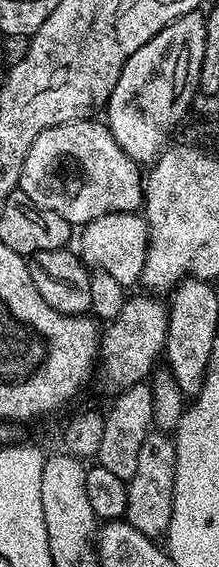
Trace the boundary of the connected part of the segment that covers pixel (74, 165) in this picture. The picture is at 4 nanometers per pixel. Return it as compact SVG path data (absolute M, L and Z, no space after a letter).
M96 119L87 121L71 121L62 123L58 127L50 127L30 143L30 151L26 151L26 159L22 163L19 189L38 207L46 207L46 211L54 211L62 215L68 224L73 227L83 227L102 215L111 213L135 213L143 206L144 183L141 166L118 147L114 135L108 130L107 124L96 122Z

